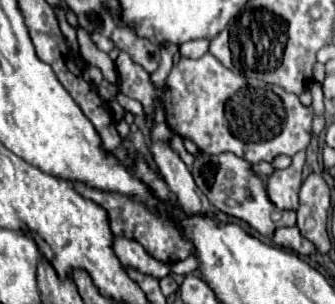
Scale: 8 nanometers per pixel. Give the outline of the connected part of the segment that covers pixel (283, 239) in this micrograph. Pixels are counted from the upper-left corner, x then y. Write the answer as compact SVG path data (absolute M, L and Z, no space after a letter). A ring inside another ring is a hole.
M297 226L277 228L275 234L273 234L273 242L275 242L277 246L281 246L281 248L289 248L289 250L293 250L293 252L297 252L297 254L303 254L303 256L315 252L315 246L301 236L301 232L299 232Z

